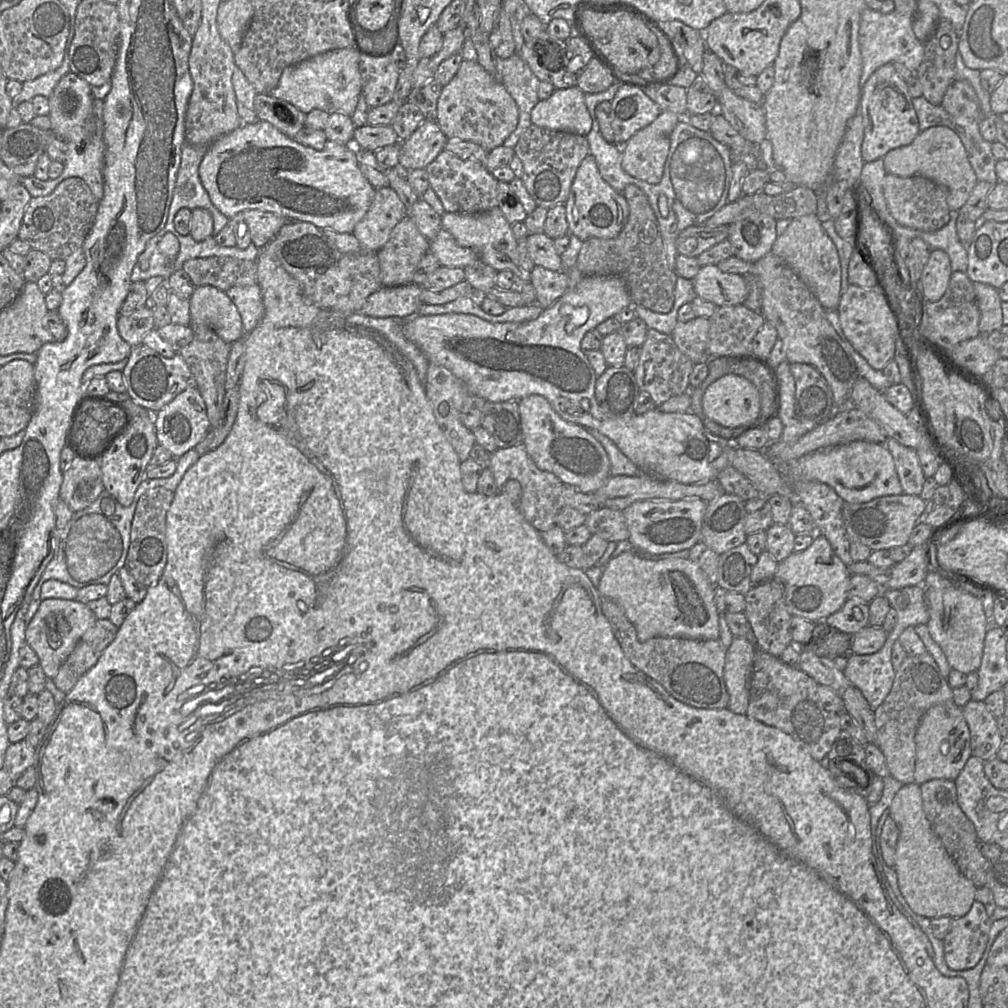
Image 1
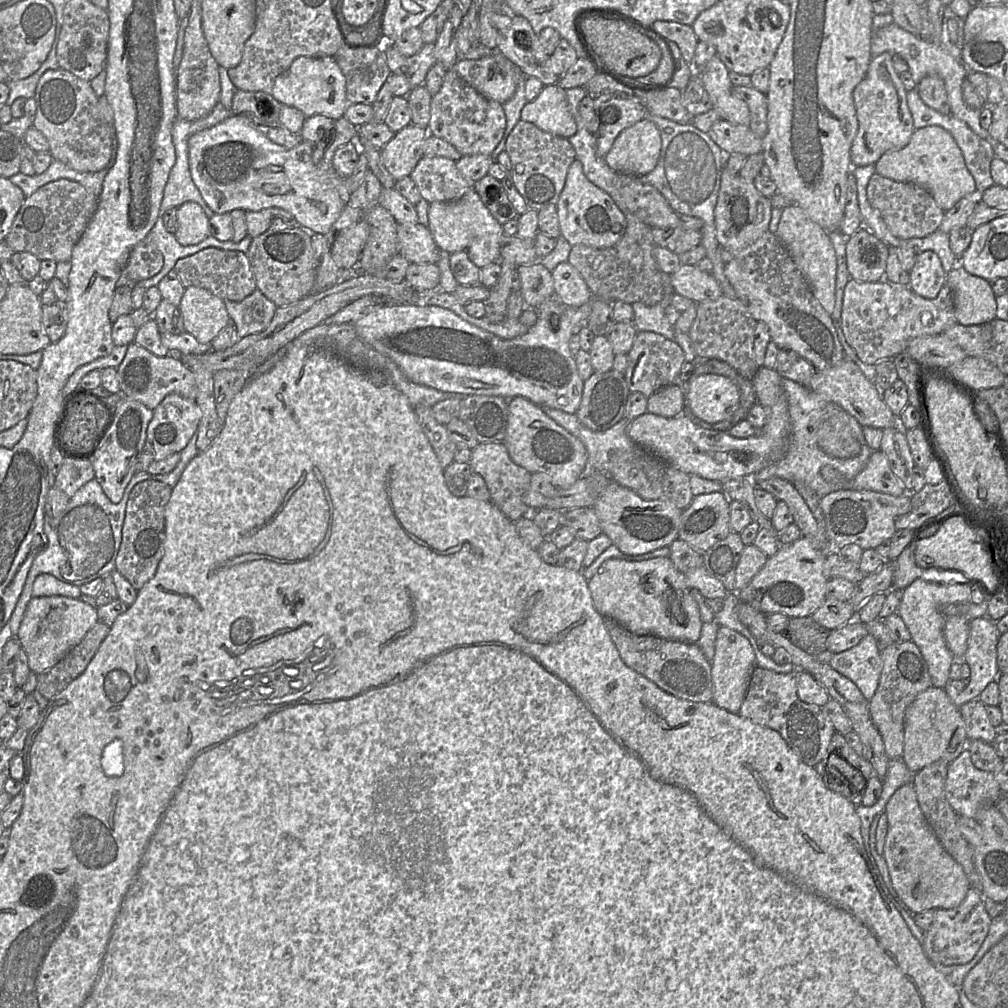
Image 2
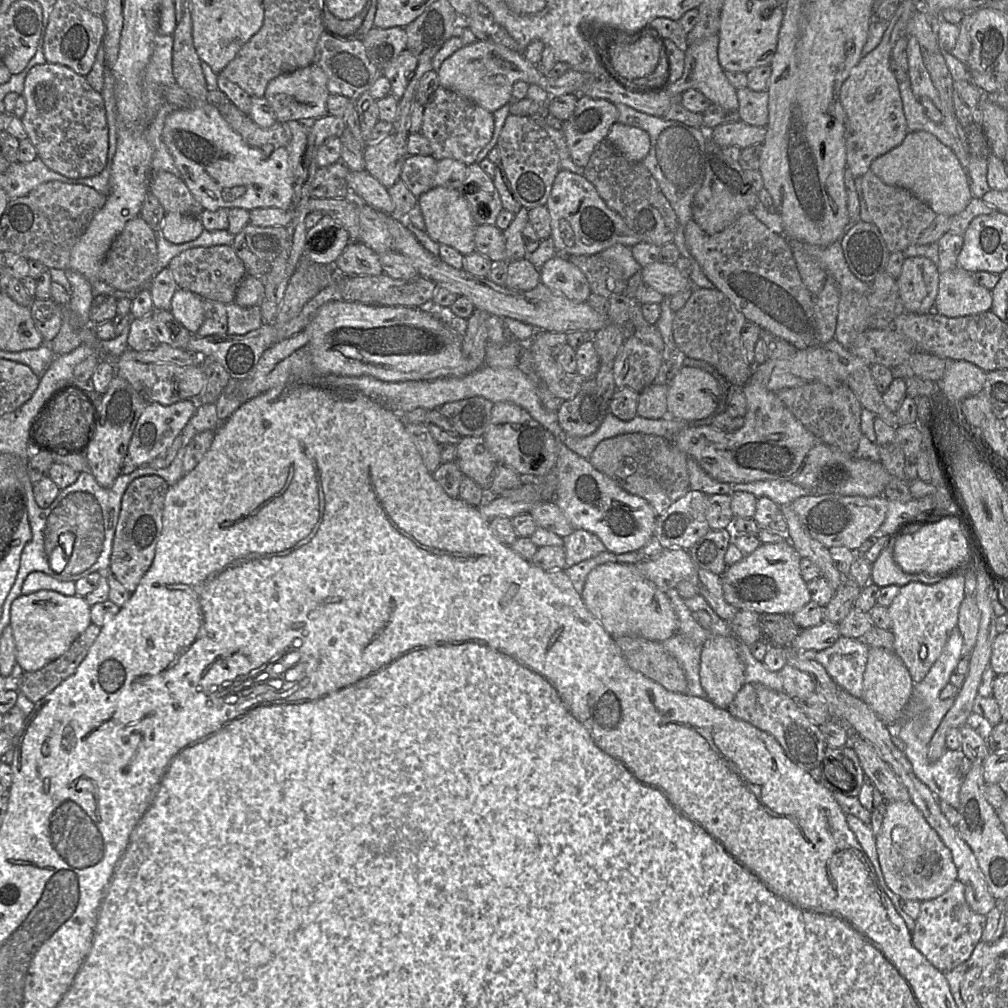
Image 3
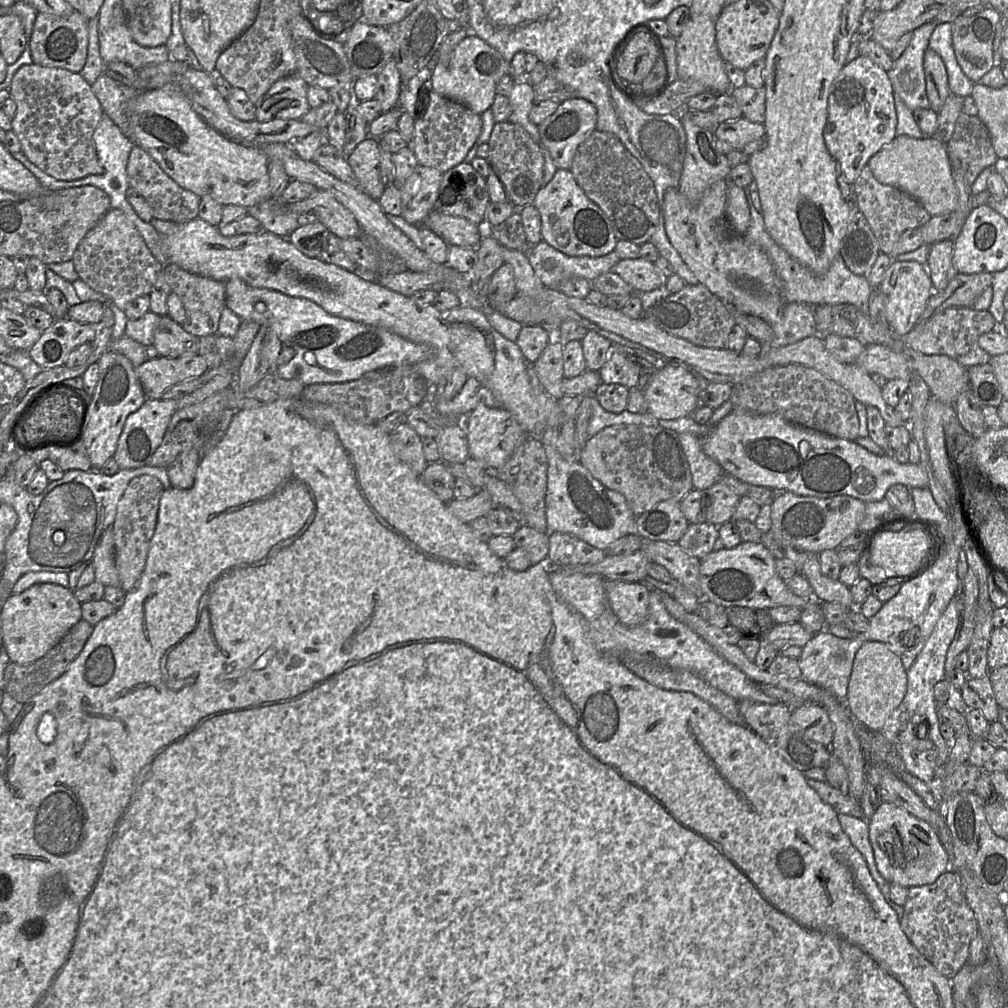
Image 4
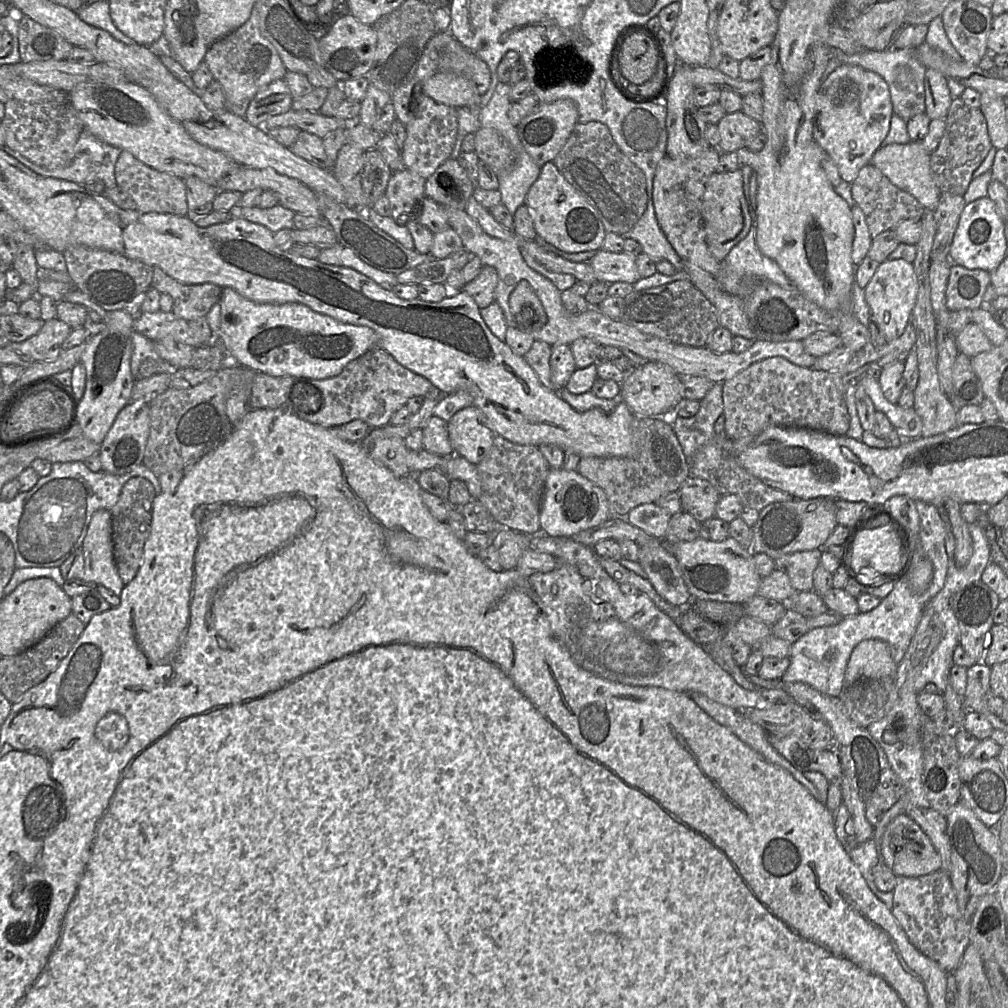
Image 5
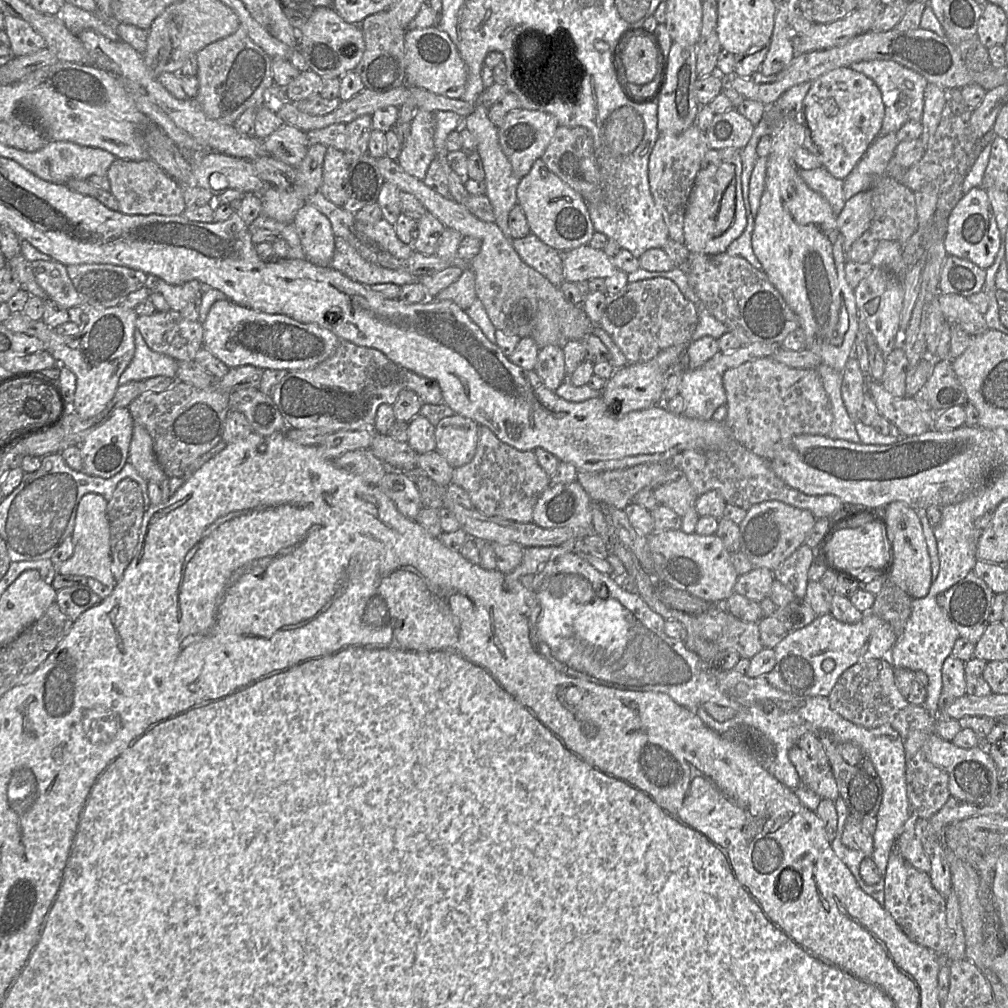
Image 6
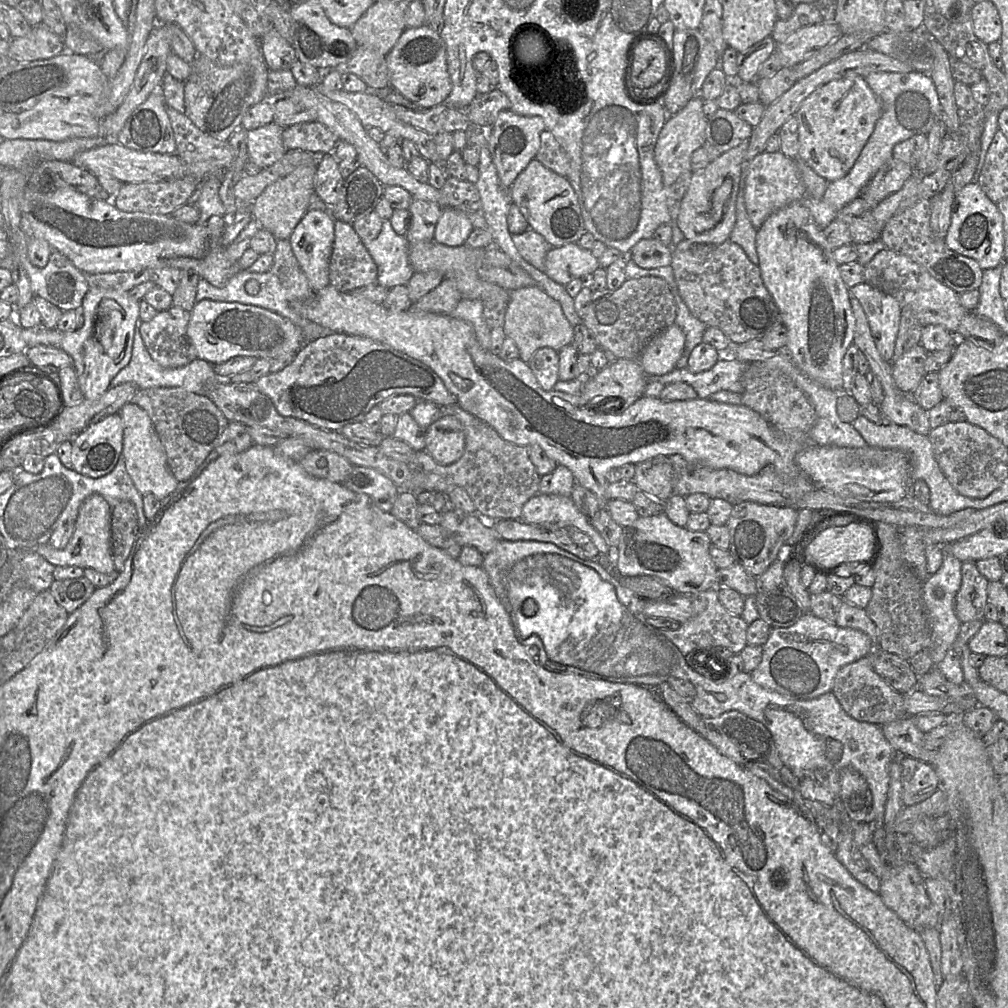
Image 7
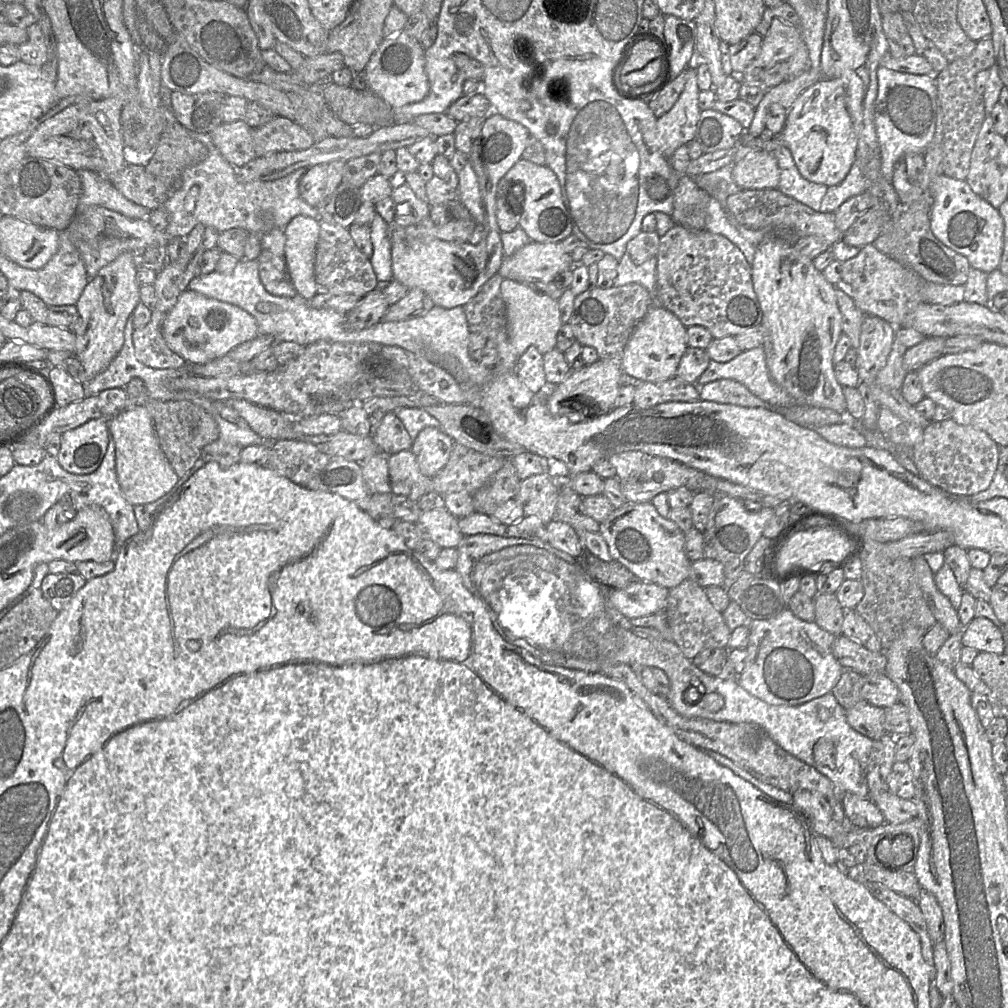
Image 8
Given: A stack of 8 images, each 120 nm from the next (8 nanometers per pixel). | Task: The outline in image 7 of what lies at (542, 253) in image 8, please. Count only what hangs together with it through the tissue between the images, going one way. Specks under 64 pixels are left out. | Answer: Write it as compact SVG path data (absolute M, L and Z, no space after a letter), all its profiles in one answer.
M575 243L551 247L544 262L544 273L554 282L565 285L573 279L593 272L600 266L591 251Z

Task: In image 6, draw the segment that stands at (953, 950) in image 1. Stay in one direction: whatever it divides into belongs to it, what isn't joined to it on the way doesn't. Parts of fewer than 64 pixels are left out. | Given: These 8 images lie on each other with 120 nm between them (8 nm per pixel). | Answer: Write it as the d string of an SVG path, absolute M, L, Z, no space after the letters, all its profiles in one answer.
M895 849L890 853L884 876L884 908L903 932L914 942L940 956L947 954L950 931L946 922L946 902L932 885L930 874L910 865Z

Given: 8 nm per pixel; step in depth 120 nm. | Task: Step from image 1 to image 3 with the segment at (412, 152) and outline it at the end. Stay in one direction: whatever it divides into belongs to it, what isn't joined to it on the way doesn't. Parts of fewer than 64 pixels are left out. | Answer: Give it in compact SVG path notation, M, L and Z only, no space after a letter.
M393 131L379 142L363 148L365 171L387 189L400 180L403 163L407 158L407 137L410 132Z

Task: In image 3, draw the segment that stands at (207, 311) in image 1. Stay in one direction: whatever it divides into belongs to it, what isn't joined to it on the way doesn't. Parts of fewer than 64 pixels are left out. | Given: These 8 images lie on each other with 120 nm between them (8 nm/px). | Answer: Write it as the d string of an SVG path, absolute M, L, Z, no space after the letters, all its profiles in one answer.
M178 289L171 301L171 313L192 334L196 334L204 321L204 300L201 296Z

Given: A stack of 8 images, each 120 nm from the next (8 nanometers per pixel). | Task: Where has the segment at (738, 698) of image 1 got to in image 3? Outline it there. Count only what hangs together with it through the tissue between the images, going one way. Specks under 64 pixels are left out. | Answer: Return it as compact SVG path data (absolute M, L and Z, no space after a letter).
M713 636L705 642L701 651L699 675L706 698L715 706L727 709L745 684L745 664L737 650L735 636Z

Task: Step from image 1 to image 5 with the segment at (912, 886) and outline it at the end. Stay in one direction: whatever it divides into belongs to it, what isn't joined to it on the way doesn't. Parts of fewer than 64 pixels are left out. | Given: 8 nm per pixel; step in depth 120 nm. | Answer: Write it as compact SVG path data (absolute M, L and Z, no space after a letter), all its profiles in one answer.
M908 814L894 818L886 827L880 845L881 861L896 876L920 877L941 870L941 857L917 822Z

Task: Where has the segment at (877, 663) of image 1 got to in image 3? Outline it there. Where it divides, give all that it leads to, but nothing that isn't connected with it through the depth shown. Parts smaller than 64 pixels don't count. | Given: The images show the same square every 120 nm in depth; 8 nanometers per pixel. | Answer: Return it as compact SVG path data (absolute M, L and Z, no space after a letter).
M841 636L831 647L818 651L815 660L826 669L839 688L861 698L869 649L859 638Z

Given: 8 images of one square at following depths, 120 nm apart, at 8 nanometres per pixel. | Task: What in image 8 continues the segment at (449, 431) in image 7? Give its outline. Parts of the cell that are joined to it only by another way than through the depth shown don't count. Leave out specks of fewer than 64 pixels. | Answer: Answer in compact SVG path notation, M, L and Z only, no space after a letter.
M426 427L417 435L411 447L420 472L433 477L447 464L454 440L442 428Z

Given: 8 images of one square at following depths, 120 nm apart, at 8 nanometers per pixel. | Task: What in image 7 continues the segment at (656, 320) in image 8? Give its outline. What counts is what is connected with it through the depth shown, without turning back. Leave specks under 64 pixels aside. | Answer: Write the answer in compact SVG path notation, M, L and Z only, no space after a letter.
M673 323L647 343L638 360L647 376L664 375L677 368L684 346L685 334Z

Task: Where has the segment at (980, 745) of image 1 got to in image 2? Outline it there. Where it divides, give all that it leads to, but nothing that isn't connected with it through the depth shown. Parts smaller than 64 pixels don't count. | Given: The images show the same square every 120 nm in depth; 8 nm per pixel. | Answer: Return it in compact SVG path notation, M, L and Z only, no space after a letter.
M977 699L967 702L959 709L968 739L982 740L992 744L997 735L996 728L989 721L985 705Z

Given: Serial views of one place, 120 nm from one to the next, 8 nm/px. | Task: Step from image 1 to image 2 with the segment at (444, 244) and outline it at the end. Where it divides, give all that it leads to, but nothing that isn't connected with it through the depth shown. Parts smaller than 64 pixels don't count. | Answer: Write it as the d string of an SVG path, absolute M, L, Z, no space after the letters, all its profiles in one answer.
M398 224L398 254L410 263L436 264L441 250L428 227L421 224Z

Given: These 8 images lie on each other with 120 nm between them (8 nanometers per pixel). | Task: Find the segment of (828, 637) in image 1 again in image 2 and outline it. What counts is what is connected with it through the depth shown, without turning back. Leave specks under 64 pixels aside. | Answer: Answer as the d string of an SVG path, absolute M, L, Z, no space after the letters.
M809 616L790 618L785 634L797 647L817 657L827 650L829 632Z

